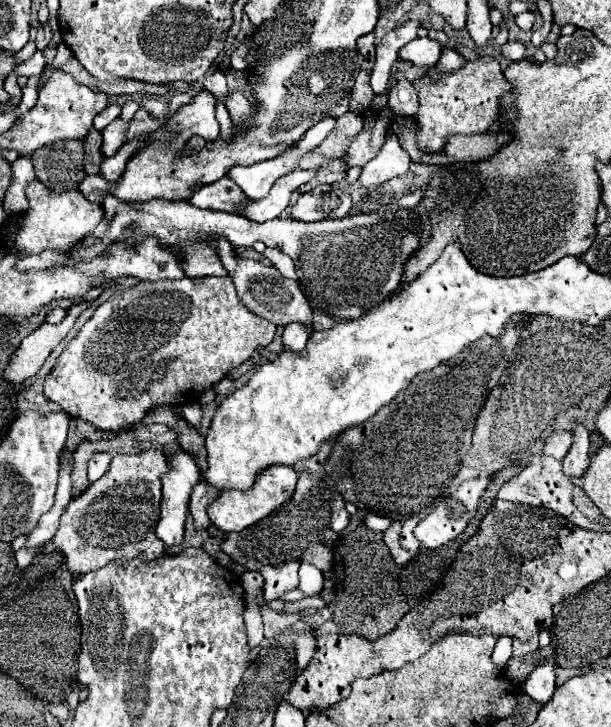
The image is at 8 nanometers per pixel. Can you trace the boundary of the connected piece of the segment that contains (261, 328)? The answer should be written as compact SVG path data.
M229 276L225 278L181 278L181 280L157 280L157 282L141 282L137 286L125 288L115 292L109 300L105 300L95 314L85 322L85 326L79 330L79 334L67 344L67 348L61 352L61 356L57 358L57 364L53 366L51 374L45 378L45 398L51 402L57 402L71 418L81 418L89 424L93 424L99 430L121 430L133 422L139 422L151 408L155 406L175 406L179 402L179 406L183 404L191 404L197 402L199 396L215 386L231 368L241 366L259 346L265 348L267 344L271 344L275 336L275 324L271 324L269 320L263 320L261 316L255 316L253 312L249 312L241 300L237 298L233 280L229 280Z

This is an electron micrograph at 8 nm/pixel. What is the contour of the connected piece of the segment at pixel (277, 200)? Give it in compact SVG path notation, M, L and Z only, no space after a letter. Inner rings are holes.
M295 170L293 174L279 178L265 198L253 200L245 196L245 202L237 206L237 214L255 222L273 220L277 218L277 214L281 214L287 208L293 190L297 190L301 184L307 184L313 176L315 170Z

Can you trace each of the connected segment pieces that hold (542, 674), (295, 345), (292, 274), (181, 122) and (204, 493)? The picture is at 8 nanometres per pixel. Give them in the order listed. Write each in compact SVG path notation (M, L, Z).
M551 656L545 662L537 664L535 670L529 674L527 682L523 684L523 690L539 704L545 704L555 692L555 668L557 668L557 658Z
M293 322L293 324L287 324L285 330L283 330L283 346L289 348L289 350L303 350L309 336L311 336L311 328L305 326L305 324L299 324L299 322Z
M266 247L262 254L265 259L273 262L273 266L275 266L281 274L285 274L287 278L291 278L291 280L299 282L299 278L297 278L297 270L295 270L295 264L291 262L291 258L289 258L287 254L283 254L283 252L281 252L281 250L277 250L277 248L269 247Z
M203 88L195 94L193 102L179 110L165 126L181 132L181 142L189 140L193 134L205 140L215 140L219 136L219 122L215 118L215 98Z
M203 478L195 484L193 494L191 494L191 506L189 506L189 508L191 508L191 514L193 514L193 518L195 518L197 530L207 528L207 526L211 524L205 510L207 510L207 506L209 506L217 496L219 496L219 488L207 484Z

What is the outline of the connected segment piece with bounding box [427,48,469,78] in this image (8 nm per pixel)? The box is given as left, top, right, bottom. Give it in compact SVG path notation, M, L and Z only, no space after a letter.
M445 48L445 50L443 50L443 56L441 56L441 60L439 60L439 64L437 64L433 70L429 70L427 76L435 78L435 72L451 72L453 68L463 68L467 62L469 62L469 60L467 60L461 52Z

